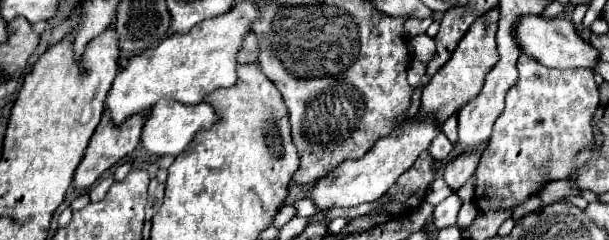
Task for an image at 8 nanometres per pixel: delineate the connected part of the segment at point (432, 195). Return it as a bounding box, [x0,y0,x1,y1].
[425,170,453,206]

